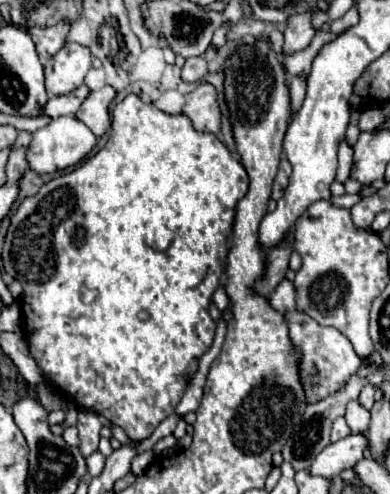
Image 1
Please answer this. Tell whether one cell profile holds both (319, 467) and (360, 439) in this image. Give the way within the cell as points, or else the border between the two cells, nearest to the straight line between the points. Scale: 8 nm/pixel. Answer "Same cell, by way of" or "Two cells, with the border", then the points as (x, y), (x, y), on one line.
Same cell, by way of (347, 443)

